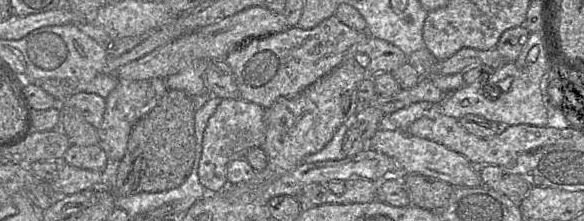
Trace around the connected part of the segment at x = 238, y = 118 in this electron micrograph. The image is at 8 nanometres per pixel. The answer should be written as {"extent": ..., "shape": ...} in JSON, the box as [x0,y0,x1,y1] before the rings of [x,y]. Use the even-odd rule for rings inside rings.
{"extent":[198,98,266,193],"shape":[[[242,98],[222,99],[206,125],[202,153],[198,164],[200,184],[208,193],[220,191],[227,181],[227,167],[235,160],[245,159],[253,147],[263,147],[266,128],[263,120],[264,108]]]}

